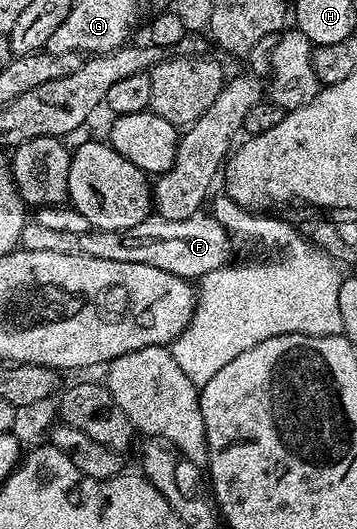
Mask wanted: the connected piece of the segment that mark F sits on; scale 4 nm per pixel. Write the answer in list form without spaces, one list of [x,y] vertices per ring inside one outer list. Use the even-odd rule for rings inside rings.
[[[198,212],[189,219],[169,220],[152,216],[125,230],[96,230],[85,233],[50,231],[33,221],[22,228],[20,247],[27,251],[63,252],[73,256],[96,256],[101,260],[116,260],[127,264],[149,264],[161,272],[173,272],[188,280],[200,280],[206,273],[228,265],[233,235],[210,213]]]

